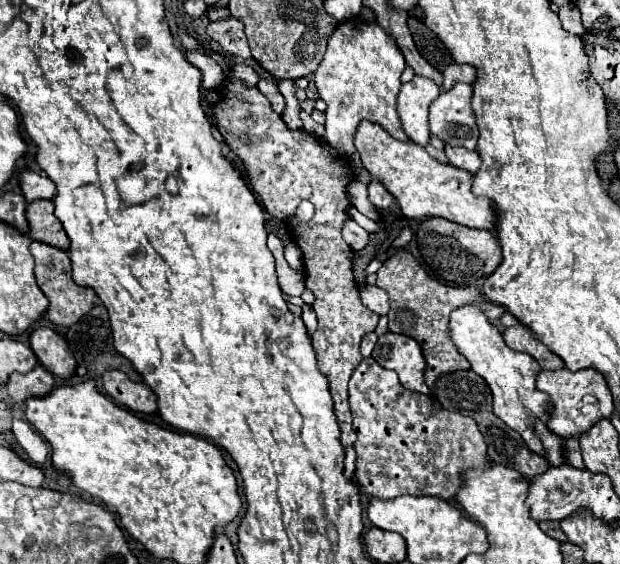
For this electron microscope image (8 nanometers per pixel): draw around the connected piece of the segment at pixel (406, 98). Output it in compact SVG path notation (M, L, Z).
M415 75L409 83L401 85L397 97L397 115L401 119L401 129L417 145L429 143L427 109L435 101L439 91L441 89L431 79L419 75Z

